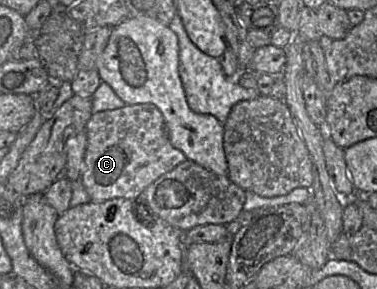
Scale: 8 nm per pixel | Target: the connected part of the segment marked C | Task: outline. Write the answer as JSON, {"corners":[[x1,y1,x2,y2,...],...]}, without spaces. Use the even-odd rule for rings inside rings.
{"corners":[[151,103,93,113,86,124,87,144,80,181,91,201,136,199,161,175,187,160,169,140,164,117]]}

